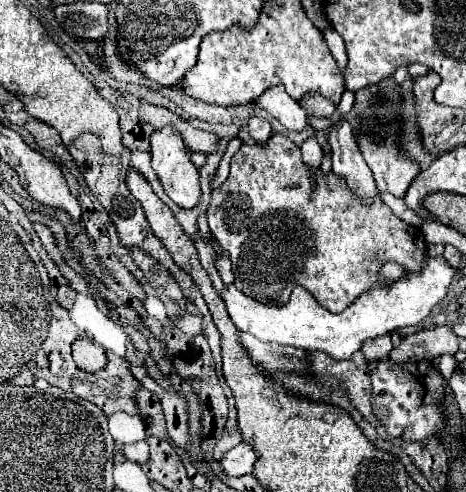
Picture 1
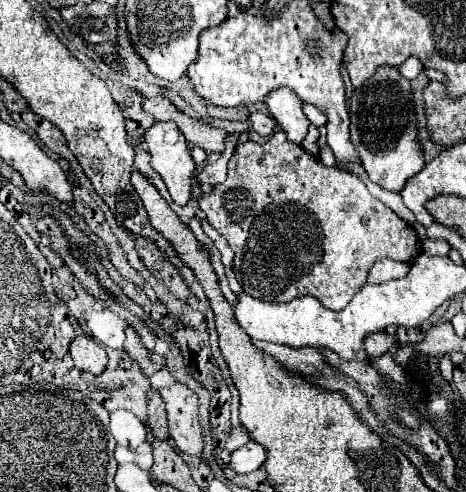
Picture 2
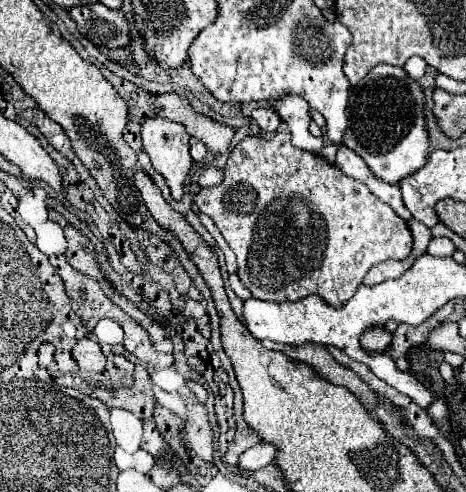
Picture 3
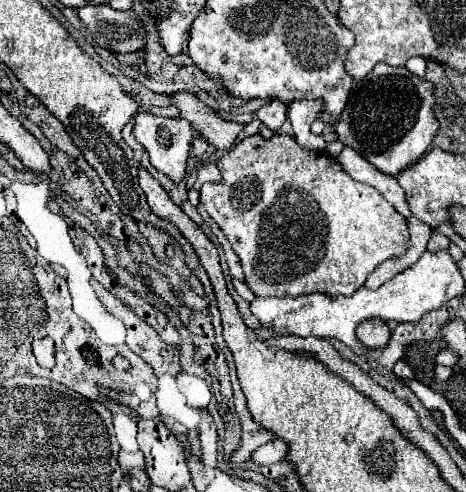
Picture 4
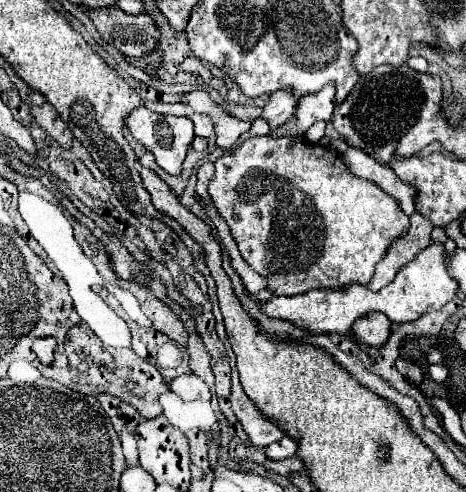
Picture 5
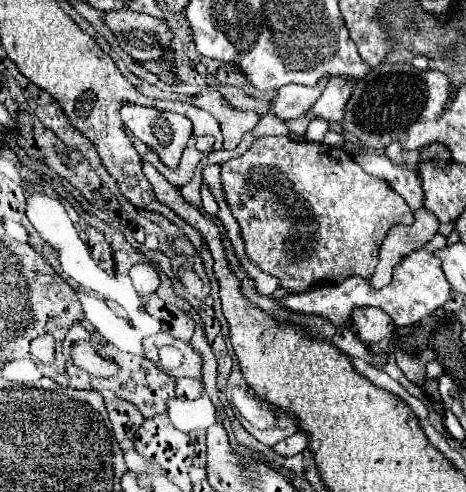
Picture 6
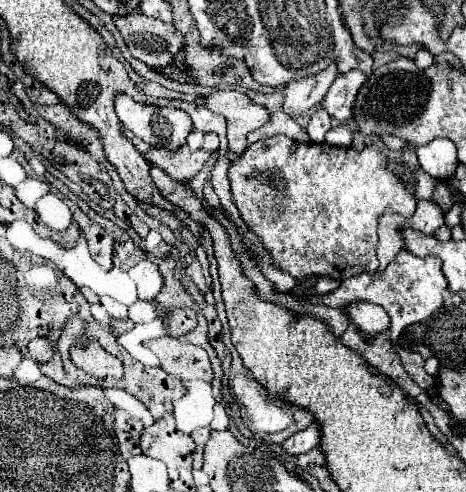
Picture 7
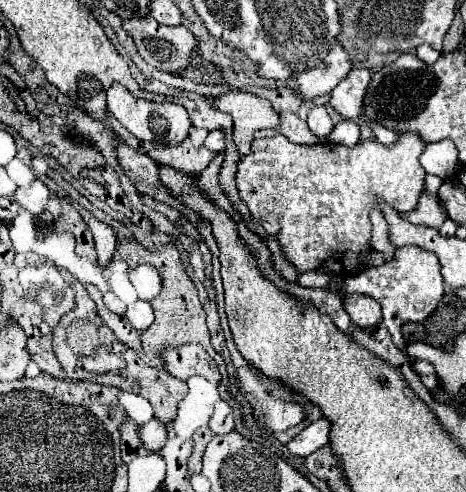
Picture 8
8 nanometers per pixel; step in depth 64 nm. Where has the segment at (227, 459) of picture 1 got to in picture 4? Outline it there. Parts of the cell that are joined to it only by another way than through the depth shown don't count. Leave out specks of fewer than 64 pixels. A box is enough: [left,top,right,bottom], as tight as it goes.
[252,440,288,466]

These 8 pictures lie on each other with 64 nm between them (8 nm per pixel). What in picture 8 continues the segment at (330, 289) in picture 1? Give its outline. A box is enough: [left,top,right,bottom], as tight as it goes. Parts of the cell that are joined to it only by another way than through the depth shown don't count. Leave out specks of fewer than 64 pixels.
[236,132,426,278]

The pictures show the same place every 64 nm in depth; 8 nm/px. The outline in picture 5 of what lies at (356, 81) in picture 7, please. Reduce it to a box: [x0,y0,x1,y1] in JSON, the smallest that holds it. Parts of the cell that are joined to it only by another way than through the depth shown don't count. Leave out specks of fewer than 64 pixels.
[296,84,336,132]

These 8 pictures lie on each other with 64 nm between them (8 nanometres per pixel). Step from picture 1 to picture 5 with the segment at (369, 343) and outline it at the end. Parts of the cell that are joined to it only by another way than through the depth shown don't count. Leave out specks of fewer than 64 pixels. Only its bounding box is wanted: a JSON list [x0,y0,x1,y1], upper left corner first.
[352,312,392,346]

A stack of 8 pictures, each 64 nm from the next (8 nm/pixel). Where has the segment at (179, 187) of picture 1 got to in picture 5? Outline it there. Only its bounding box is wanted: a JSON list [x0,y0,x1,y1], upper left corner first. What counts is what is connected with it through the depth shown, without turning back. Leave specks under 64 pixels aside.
[126,106,194,174]

